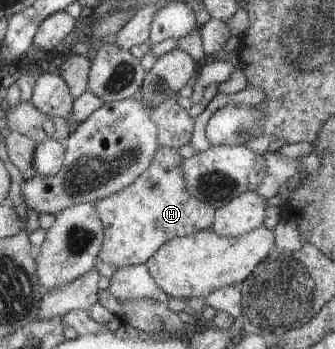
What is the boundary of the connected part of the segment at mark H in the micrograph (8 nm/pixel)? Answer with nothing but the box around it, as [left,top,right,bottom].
[93,147,216,268]

